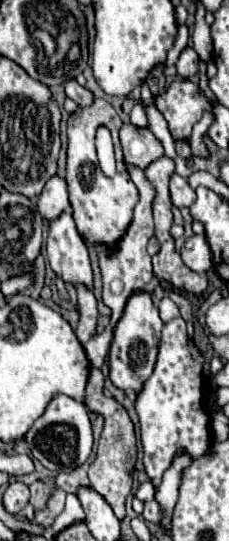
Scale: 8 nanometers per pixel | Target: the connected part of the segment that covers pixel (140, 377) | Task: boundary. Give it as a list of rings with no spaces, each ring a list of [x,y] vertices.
[[[140,292],[138,296],[134,296],[134,300],[130,300],[130,304],[126,304],[126,312],[114,330],[114,340],[110,348],[110,380],[116,388],[132,390],[134,394],[142,390],[156,364],[162,324],[164,322],[160,320],[158,308],[154,306],[150,294]]]

